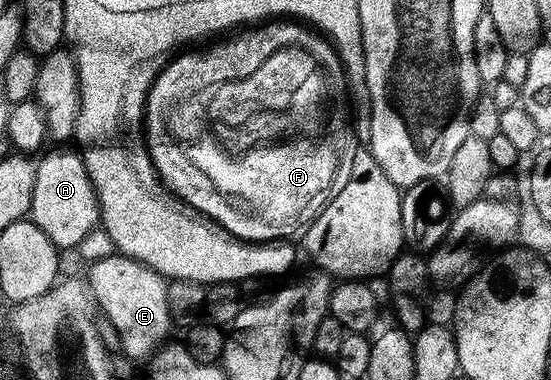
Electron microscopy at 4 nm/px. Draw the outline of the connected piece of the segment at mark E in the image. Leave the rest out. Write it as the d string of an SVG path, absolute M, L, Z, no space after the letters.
M115 252L106 259L89 263L90 278L88 285L94 293L99 311L106 313L108 321L114 325L122 350L127 359L149 359L150 355L167 341L172 319L168 308L167 279L148 268L143 262L126 258Z

